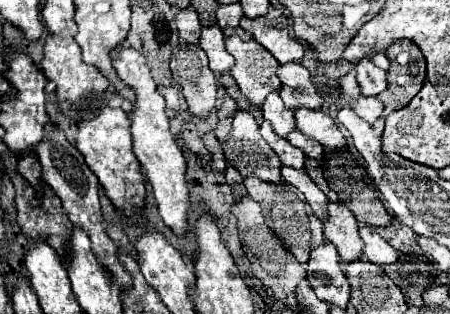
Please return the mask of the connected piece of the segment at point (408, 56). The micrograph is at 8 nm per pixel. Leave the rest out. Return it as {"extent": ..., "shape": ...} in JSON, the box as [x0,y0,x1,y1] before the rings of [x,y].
{"extent":[378,39,426,115],"shape":[[[400,39],[398,43],[392,43],[388,47],[388,55],[388,89],[386,93],[378,95],[378,99],[384,103],[384,115],[406,107],[426,79],[424,55],[410,39]]]}

